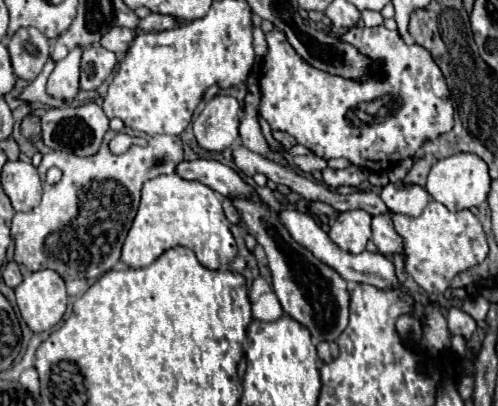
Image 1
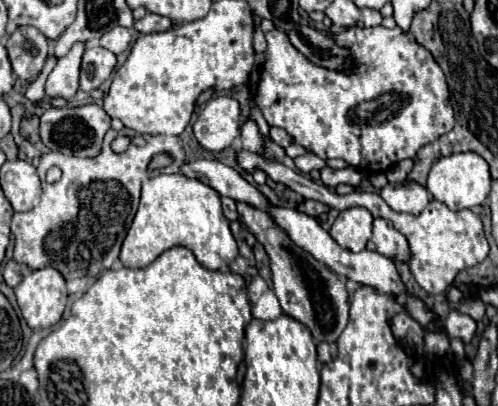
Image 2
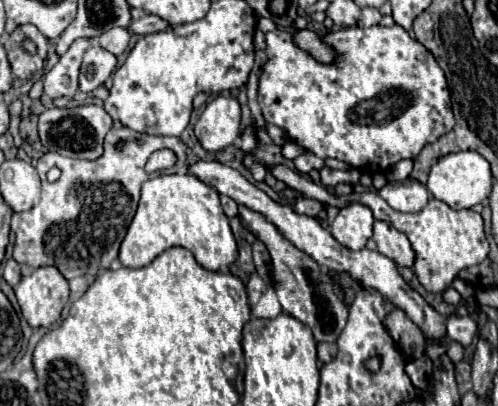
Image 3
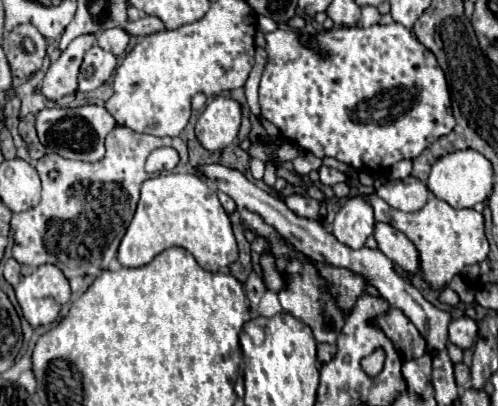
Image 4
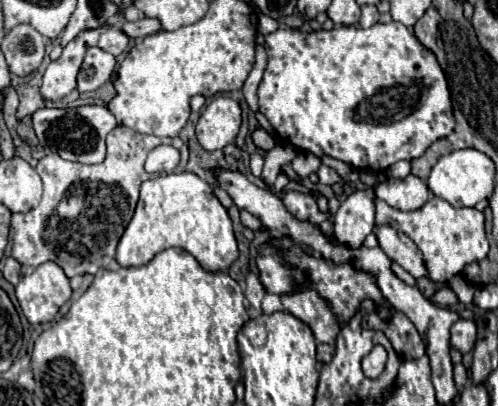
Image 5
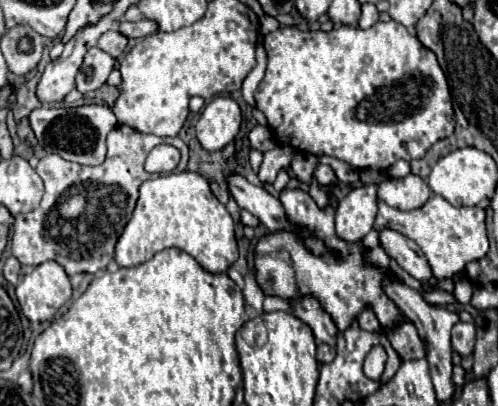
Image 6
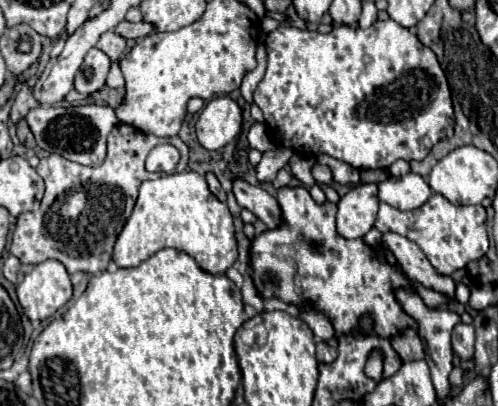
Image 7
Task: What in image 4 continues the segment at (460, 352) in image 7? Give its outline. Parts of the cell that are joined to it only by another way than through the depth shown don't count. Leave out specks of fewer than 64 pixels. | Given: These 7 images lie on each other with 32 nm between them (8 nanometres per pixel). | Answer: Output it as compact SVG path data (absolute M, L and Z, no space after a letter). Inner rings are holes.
M466 316L452 320L448 328L450 342L464 351L474 345L477 333L478 327L475 320Z

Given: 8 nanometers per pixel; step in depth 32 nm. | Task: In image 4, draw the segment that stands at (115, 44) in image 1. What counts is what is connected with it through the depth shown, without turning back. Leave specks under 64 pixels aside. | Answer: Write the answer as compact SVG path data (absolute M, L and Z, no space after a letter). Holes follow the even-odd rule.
M122 28L104 30L104 32L100 34L100 38L98 38L98 46L104 48L104 50L108 50L108 52L112 52L114 56L120 56L120 54L126 50L128 42L130 42L130 36L128 36L128 32L124 32Z

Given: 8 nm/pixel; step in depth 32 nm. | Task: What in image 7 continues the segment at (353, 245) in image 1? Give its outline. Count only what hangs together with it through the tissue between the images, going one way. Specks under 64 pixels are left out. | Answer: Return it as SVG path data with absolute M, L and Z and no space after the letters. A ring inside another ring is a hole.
M362 184L352 188L338 202L336 226L344 238L362 238L378 214L378 188L376 184Z

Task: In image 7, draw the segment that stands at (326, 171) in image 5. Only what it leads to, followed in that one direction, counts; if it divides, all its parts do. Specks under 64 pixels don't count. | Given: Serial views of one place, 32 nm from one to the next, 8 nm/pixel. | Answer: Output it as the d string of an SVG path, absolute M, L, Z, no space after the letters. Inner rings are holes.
M316 164L316 166L312 168L312 176L314 176L314 180L316 180L318 184L330 184L330 182L332 182L332 172L330 172L330 168L328 168L328 166L322 166L322 164Z

